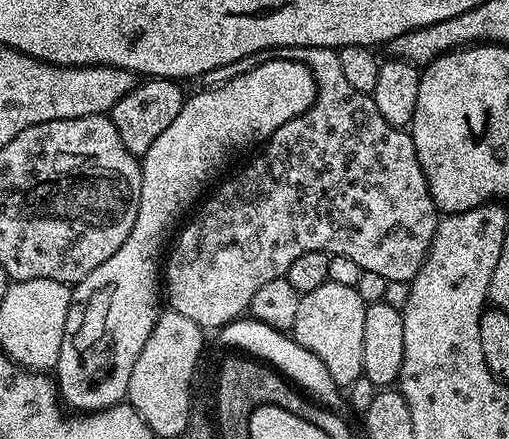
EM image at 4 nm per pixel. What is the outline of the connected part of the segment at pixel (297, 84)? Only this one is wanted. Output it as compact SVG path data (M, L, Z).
M275 58L256 65L254 70L238 74L217 88L199 91L185 99L182 110L178 110L178 118L174 118L174 122L170 122L170 126L166 126L166 130L154 138L150 150L146 150L140 160L142 194L138 198L138 218L134 218L134 230L130 230L130 238L118 246L114 258L106 258L98 270L90 270L90 274L86 274L86 278L79 280L72 288L72 301L66 314L66 330L62 334L62 350L58 354L54 379L61 401L77 413L101 412L127 397L134 362L138 362L138 354L142 352L142 346L146 344L146 338L150 336L150 330L156 325L156 319L162 311L161 257L165 255L178 225L205 195L204 187L223 170L224 163L235 152L251 144L266 142L283 124L310 110L316 100L314 74L308 67L300 60Z

